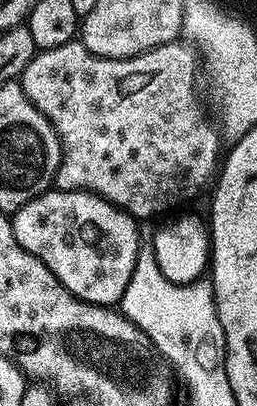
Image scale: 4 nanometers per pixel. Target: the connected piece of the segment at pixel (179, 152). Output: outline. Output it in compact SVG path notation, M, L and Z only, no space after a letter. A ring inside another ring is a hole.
M78 39L64 43L60 47L38 51L31 62L24 67L20 76L20 84L22 90L28 95L28 99L49 119L50 125L58 136L58 142L62 145L62 162L54 177L54 185L60 189L77 189L94 193L97 197L102 197L111 205L129 213L135 219L154 217L157 213L164 212L165 209L174 209L177 205L192 200L206 184L209 186L220 165L218 133L214 130L213 123L202 114L202 105L198 102L198 93L195 89L198 59L194 51L196 51L195 46L182 39L169 41L167 45L149 49L148 52L141 53L139 57L101 57L99 61L94 61L96 54L88 51Z

